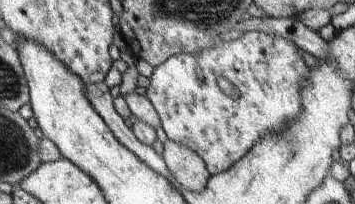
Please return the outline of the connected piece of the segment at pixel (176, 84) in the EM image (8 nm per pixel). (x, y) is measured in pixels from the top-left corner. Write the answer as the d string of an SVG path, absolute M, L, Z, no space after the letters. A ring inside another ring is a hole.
M249 31L231 42L224 42L202 54L178 54L167 59L162 66L153 68L146 95L158 110L162 127L168 139L193 149L204 161L212 176L228 171L255 146L270 130L281 128L301 110L301 89L311 76L311 67L293 41L284 36ZM222 75L240 91L237 99L226 95L216 79Z

